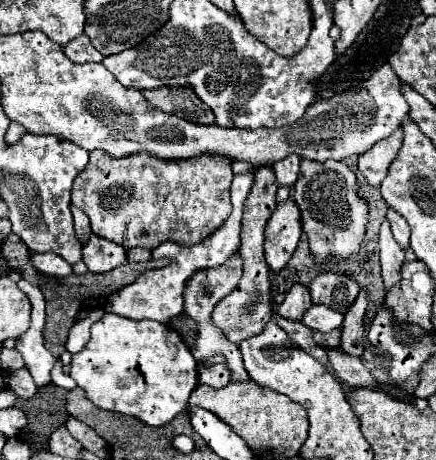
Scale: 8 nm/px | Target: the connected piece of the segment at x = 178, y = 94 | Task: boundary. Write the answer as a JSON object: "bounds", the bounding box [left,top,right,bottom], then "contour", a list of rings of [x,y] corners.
{"bounds":[142,87,214,125],"contour":[[[158,87],[142,91],[142,95],[148,103],[152,103],[156,109],[164,113],[172,113],[190,123],[202,123],[202,125],[214,123],[214,113],[204,101],[200,101],[194,95],[190,87]]]}

